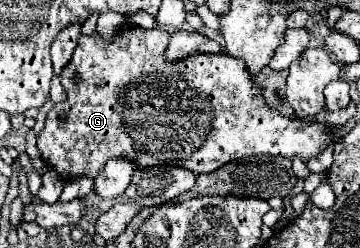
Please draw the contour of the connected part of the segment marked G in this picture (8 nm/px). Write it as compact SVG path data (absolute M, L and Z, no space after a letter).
M158 27L122 29L114 37L114 43L104 43L98 33L92 37L80 37L70 63L60 75L68 101L54 105L48 113L44 131L38 135L38 149L44 163L50 165L64 181L84 175L96 177L110 157L128 157L138 167L178 165L174 159L180 159L178 167L194 173L212 173L230 161L250 155L280 155L288 159L300 157L308 163L336 141L336 133L322 123L282 117L278 111L270 109L262 97L260 85L256 85L240 59L216 53L192 55L178 63L166 63L166 47L168 33Z

